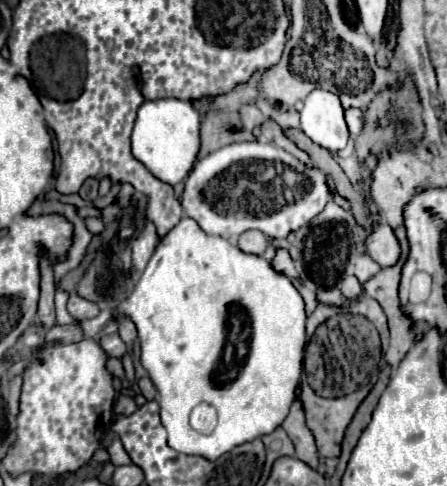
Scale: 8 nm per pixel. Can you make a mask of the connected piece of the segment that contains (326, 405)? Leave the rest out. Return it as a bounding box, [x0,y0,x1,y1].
[300,382,368,458]

